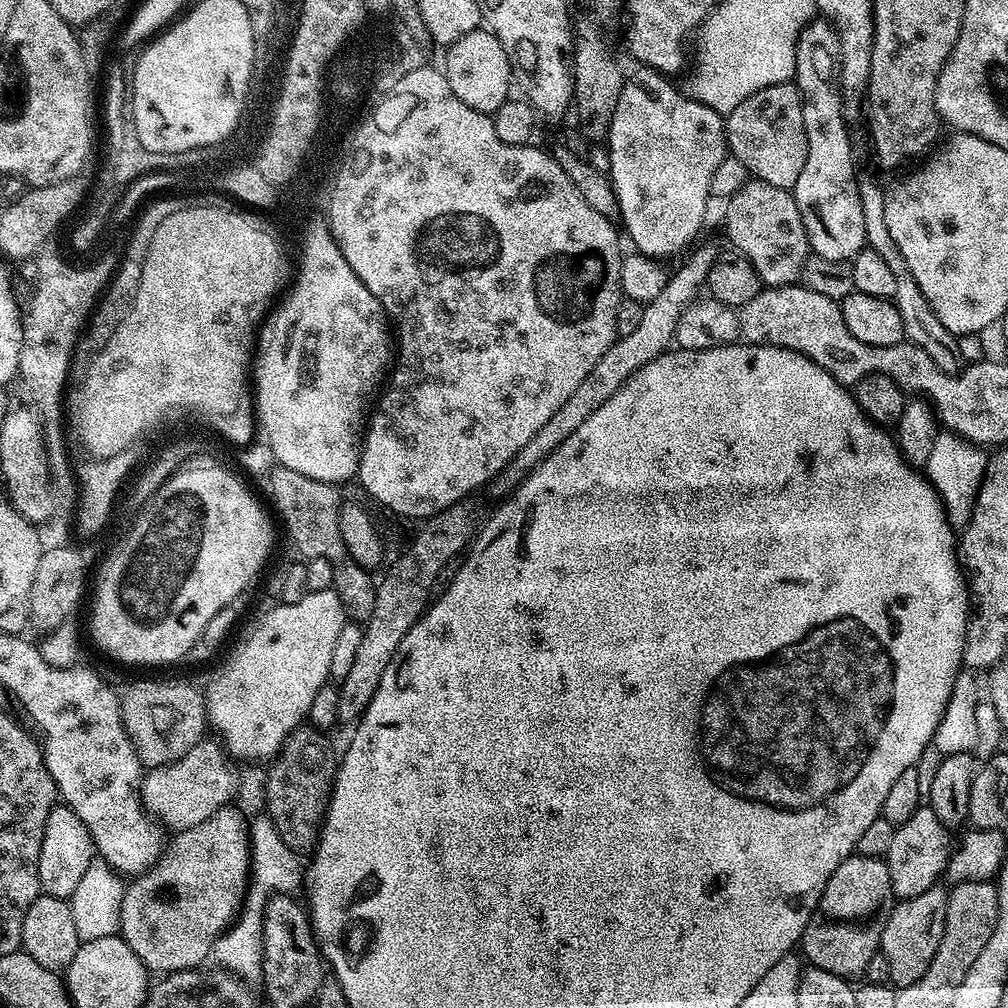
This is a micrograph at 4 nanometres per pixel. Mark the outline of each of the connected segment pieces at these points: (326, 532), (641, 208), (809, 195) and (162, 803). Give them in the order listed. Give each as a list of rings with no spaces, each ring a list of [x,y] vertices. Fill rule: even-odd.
[[[281,466],[273,467],[271,472],[270,492],[289,534],[292,535],[293,542],[298,547],[305,548],[309,557],[321,556],[326,558],[326,562],[330,562],[331,587],[338,594],[345,613],[353,621],[367,621],[369,614],[374,610],[377,581],[369,569],[354,562],[354,558],[346,550],[346,542],[342,540],[340,529],[342,499],[340,500],[339,492],[341,489],[337,485],[308,478],[306,474]]]
[[[640,66],[635,70],[637,72],[629,71],[625,75],[622,94],[618,94],[618,106],[614,106],[612,121],[606,133],[607,171],[620,207],[619,219],[624,220],[623,231],[626,236],[628,231],[636,247],[633,249],[641,256],[660,258],[656,256],[672,256],[680,251],[683,253],[701,235],[699,232],[704,224],[704,215],[708,212],[714,170],[718,170],[726,155],[726,120],[721,113],[715,112],[701,100],[691,95],[683,96],[668,81],[671,79],[655,68]]]
[[[820,18],[815,22],[809,23],[808,27],[803,28],[800,32],[800,41],[796,47],[796,74],[794,77],[794,83],[796,89],[800,91],[800,97],[804,105],[802,106],[802,118],[806,122],[806,142],[808,143],[808,149],[806,150],[806,166],[802,166],[802,174],[798,174],[798,182],[794,189],[794,195],[796,198],[796,205],[798,206],[798,214],[802,214],[802,222],[806,226],[808,231],[808,247],[813,253],[827,260],[843,260],[845,262],[851,262],[860,251],[866,247],[864,239],[866,238],[866,226],[869,220],[863,217],[862,199],[859,198],[860,184],[858,179],[856,180],[856,164],[852,161],[852,140],[848,137],[848,124],[844,121],[844,104],[840,101],[840,88],[842,89],[841,81],[838,79],[838,60],[834,55],[834,48],[827,44],[820,36],[832,36],[834,32],[833,25],[829,23],[827,19]]]
[[[210,740],[200,741],[172,763],[151,769],[141,781],[145,809],[173,831],[184,831],[204,822],[210,814],[227,807],[238,790],[240,778],[231,755],[222,744]]]

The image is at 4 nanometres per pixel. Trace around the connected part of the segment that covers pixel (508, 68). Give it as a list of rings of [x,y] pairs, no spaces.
[[[477,30],[458,38],[458,42],[447,45],[442,63],[444,77],[450,82],[450,90],[458,94],[466,106],[479,112],[495,114],[510,98],[508,92],[514,88],[512,63],[499,38],[491,30]]]

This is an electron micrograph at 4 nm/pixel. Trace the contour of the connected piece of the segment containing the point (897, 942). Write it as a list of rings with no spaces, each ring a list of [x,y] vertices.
[[[937,886],[930,890],[922,890],[922,894],[914,898],[900,900],[897,908],[893,907],[887,913],[888,921],[883,921],[879,951],[890,966],[890,981],[897,989],[918,982],[918,978],[926,974],[934,954],[938,954],[938,942],[942,942],[948,901],[948,892],[942,888]]]

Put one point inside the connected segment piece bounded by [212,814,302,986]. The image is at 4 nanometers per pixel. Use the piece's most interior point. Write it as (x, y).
(275, 869)

